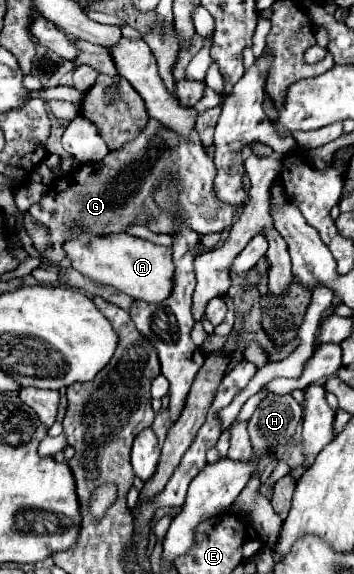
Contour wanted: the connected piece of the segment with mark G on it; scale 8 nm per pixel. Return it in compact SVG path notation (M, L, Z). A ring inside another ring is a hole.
M148 124L154 128L146 128L140 132L132 142L126 142L122 148L108 152L108 156L94 164L82 164L70 176L56 178L50 186L48 194L42 202L30 208L30 214L50 228L52 248L44 254L50 262L64 260L62 244L68 232L74 226L82 226L92 234L112 234L122 232L126 226L134 222L134 216L142 210L142 206L150 208L152 212L152 226L154 232L172 232L172 218L166 212L160 212L156 204L152 204L152 188L164 172L176 172L180 180L180 208L182 216L188 220L190 228L198 234L206 236L212 232L222 232L232 226L232 216L236 206L224 204L218 200L214 190L216 166L202 150L202 142L198 134L192 134L192 140L184 140L184 136L176 136L176 132L168 132L162 124Z

